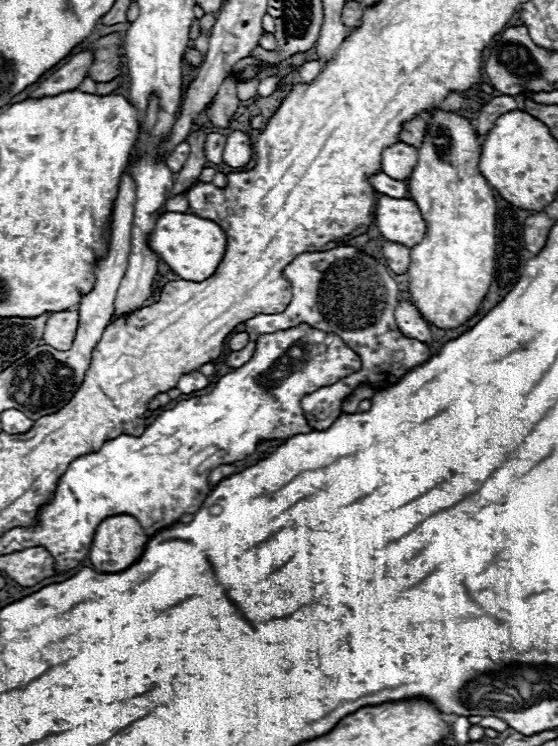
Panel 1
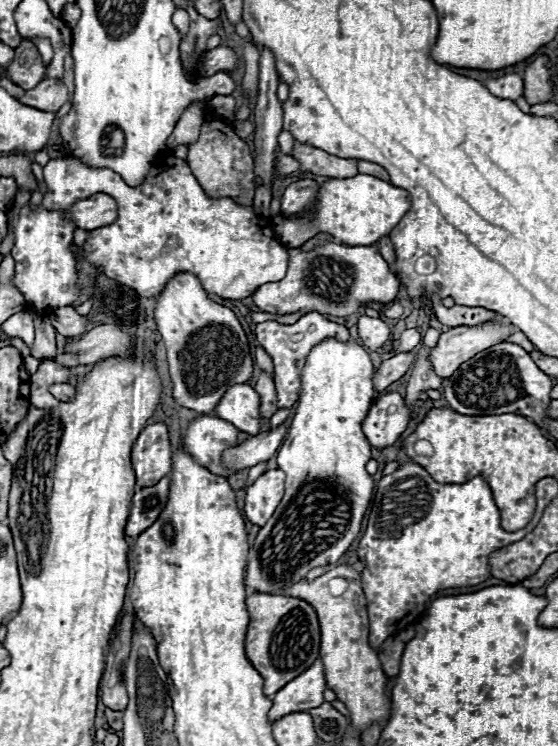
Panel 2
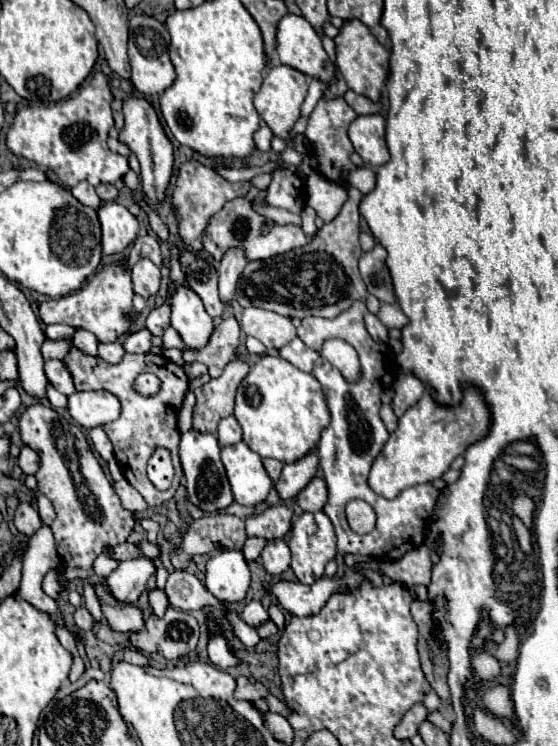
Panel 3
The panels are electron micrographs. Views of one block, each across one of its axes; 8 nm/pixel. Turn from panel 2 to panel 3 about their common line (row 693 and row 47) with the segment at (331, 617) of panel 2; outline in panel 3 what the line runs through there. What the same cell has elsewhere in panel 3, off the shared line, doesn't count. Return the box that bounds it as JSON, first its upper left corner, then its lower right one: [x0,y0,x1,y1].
[334,20,390,100]

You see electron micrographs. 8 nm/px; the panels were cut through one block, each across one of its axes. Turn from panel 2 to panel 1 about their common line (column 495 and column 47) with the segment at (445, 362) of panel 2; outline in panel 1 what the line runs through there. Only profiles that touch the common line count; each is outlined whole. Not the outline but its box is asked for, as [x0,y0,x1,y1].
[44,312,78,350]

